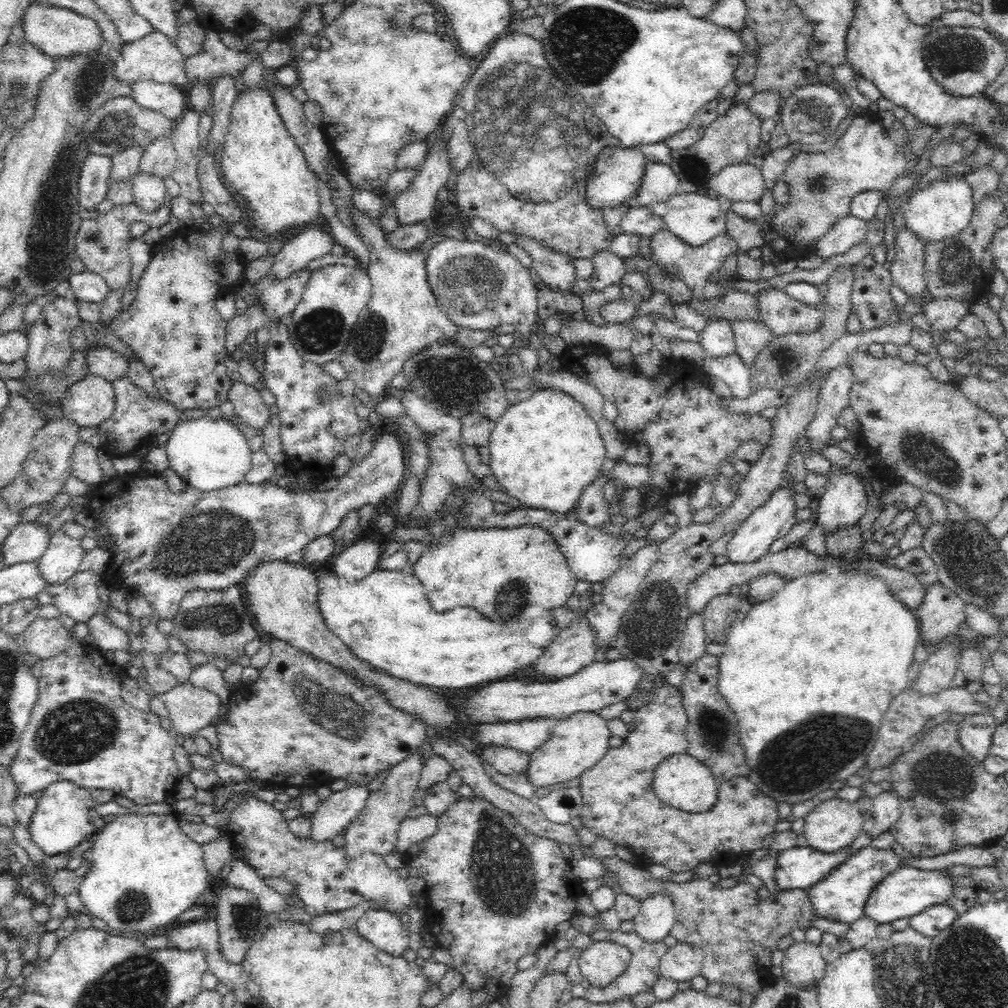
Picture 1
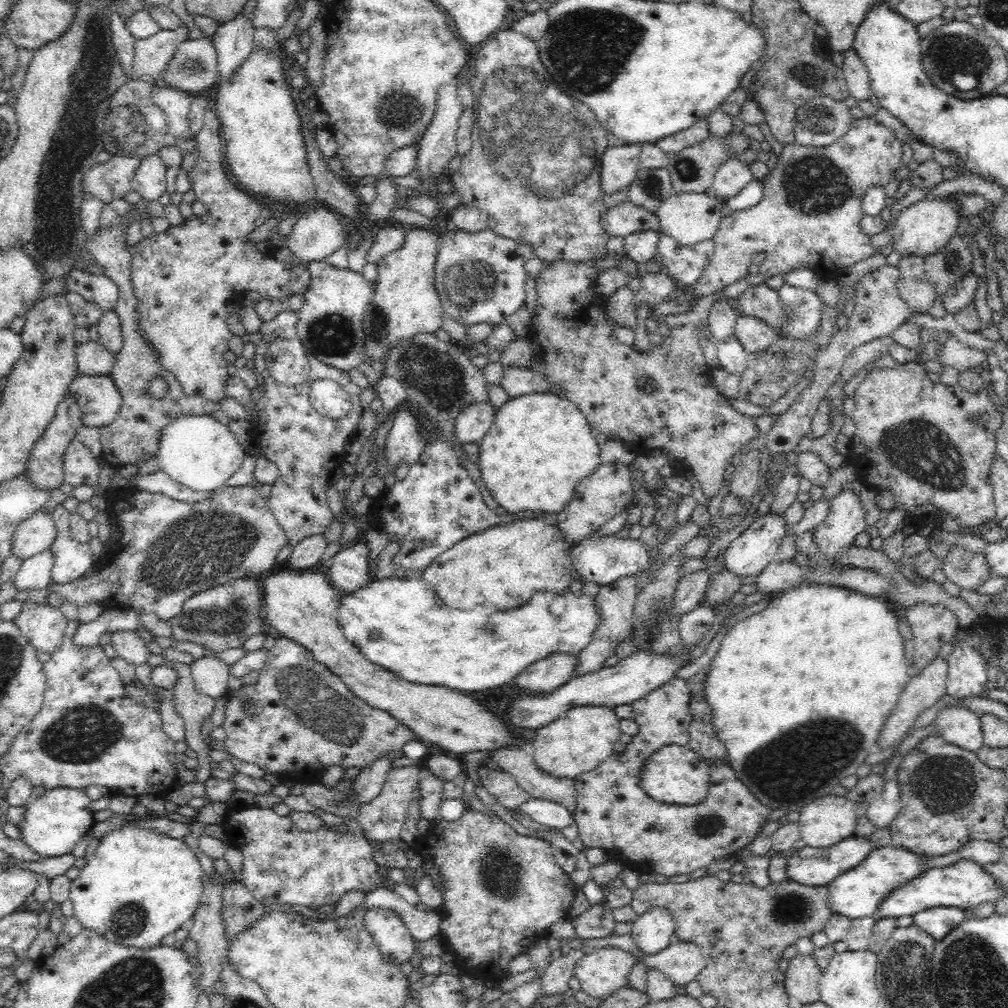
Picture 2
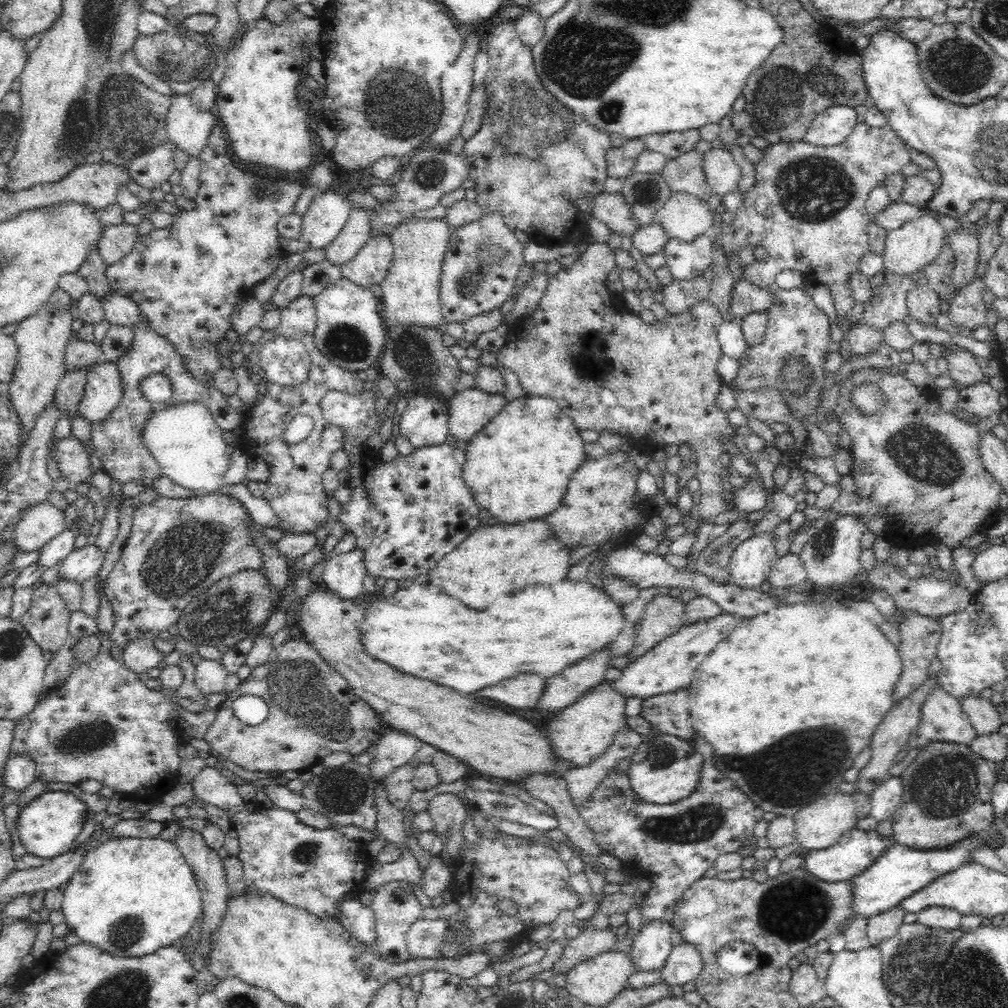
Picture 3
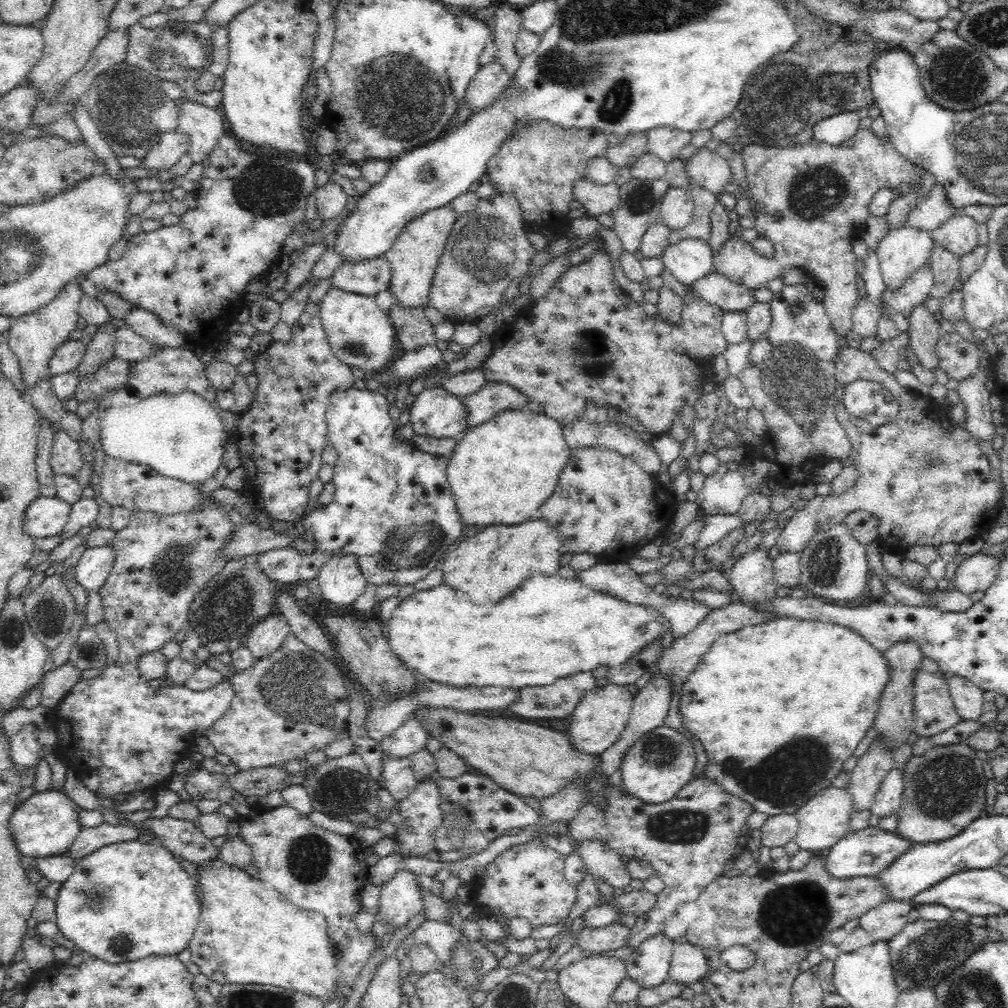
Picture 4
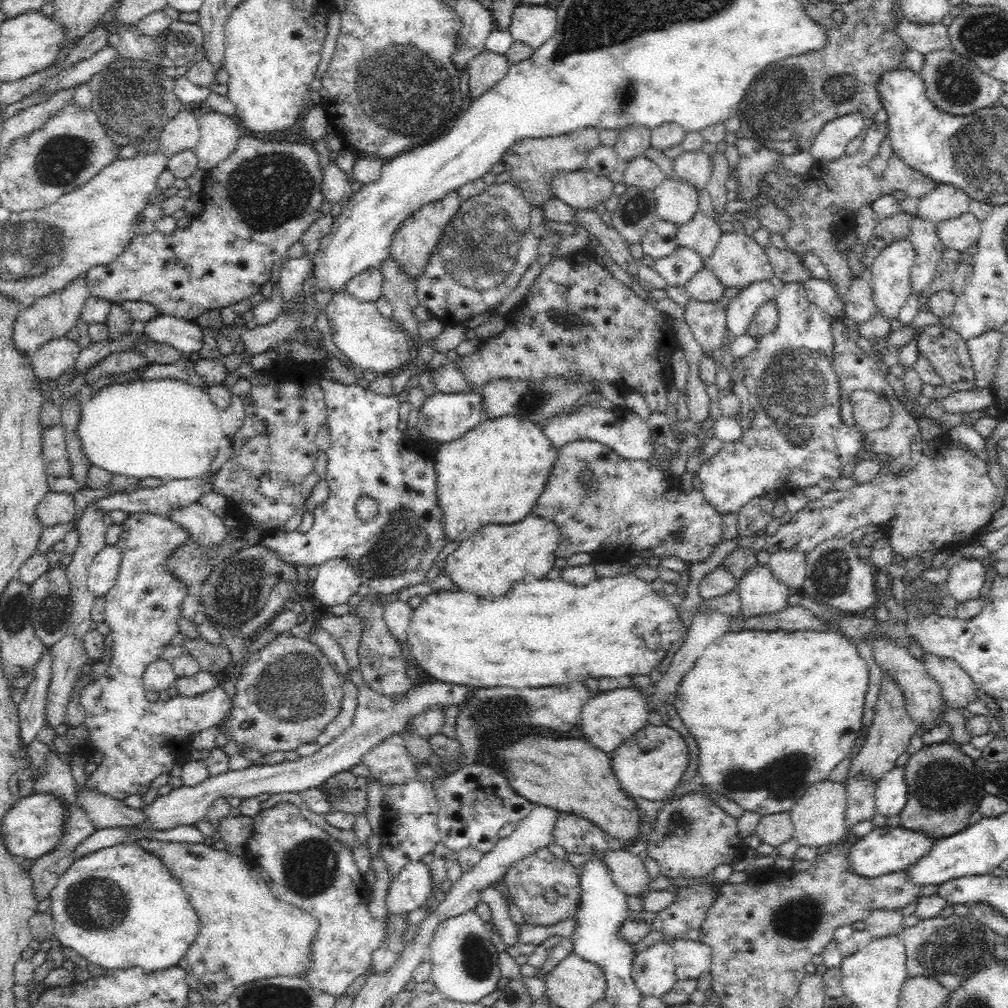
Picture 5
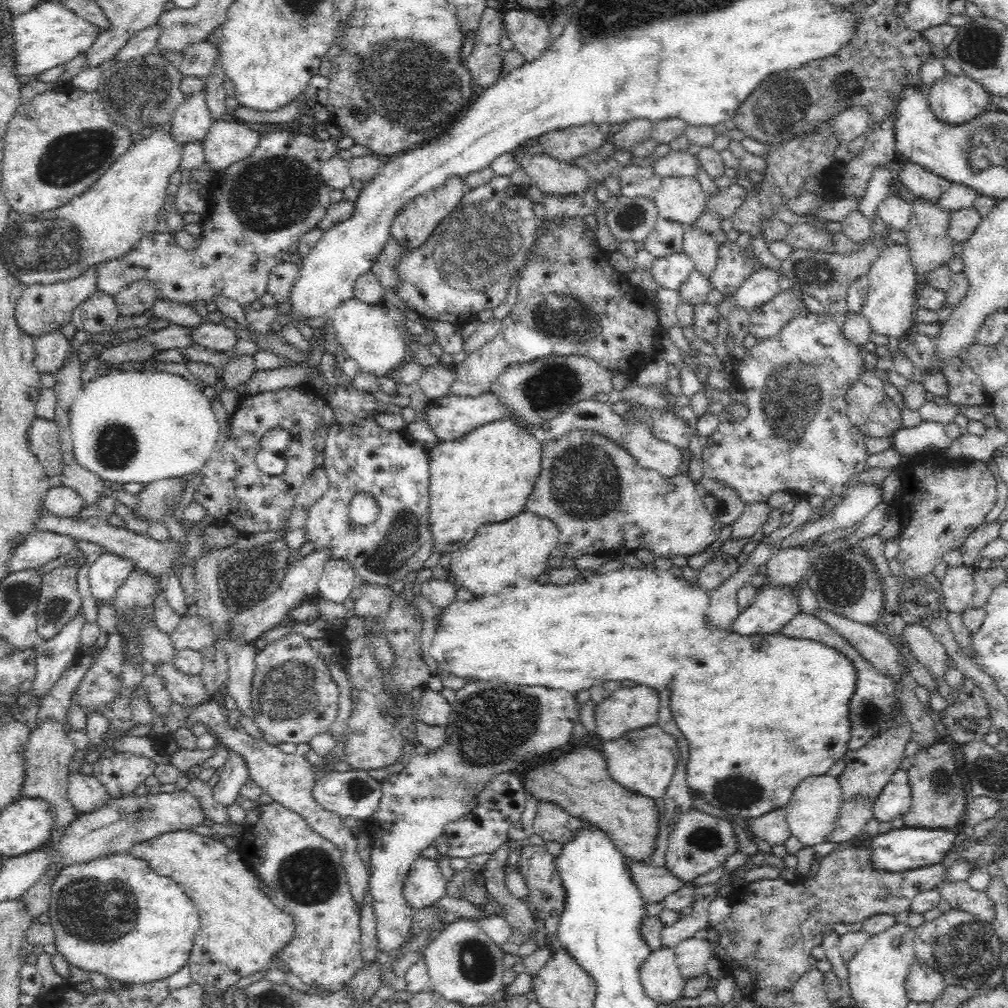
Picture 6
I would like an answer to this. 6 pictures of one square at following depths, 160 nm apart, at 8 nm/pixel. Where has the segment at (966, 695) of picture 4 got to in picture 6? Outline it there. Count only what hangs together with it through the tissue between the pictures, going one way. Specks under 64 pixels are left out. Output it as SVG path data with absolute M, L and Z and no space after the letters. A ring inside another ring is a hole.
M907 624L903 630L903 640L908 644L912 656L928 669L932 677L944 679L949 668L946 666L948 654L929 628Z

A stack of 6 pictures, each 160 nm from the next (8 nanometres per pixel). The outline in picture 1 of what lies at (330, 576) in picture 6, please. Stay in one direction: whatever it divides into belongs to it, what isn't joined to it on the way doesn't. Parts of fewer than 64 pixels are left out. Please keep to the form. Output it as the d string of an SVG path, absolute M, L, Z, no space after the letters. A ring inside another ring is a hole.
M355 540L346 550L337 551L331 558L331 571L346 582L358 582L375 571L382 556L378 542Z

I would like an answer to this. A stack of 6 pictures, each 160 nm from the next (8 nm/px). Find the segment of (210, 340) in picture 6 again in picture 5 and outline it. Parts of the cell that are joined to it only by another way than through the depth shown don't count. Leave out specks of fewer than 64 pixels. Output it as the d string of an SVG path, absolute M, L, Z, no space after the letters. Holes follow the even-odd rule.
M162 314L150 321L143 334L152 342L174 346L185 355L202 350L204 336L196 322Z

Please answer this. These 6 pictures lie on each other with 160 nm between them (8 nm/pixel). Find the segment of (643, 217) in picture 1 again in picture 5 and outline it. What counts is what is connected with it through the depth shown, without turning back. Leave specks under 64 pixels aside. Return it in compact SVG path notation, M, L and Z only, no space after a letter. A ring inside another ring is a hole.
M587 166L570 172L556 173L550 188L554 197L573 209L592 210L604 204L612 195L614 183L606 176L598 176Z

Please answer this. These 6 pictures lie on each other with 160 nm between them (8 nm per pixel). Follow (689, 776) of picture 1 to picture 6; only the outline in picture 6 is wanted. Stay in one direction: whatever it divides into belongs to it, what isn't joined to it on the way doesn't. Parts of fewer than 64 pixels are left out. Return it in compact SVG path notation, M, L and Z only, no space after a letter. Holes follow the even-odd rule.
M658 725L626 732L616 740L602 742L610 776L620 785L642 796L660 800L673 777L679 749L676 740Z

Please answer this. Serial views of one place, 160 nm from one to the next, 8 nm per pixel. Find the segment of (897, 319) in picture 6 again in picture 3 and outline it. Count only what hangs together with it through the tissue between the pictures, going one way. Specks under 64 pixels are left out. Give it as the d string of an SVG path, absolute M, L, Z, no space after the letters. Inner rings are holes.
M924 211L918 219L905 223L897 230L890 230L887 234L883 255L884 270L886 273L904 277L923 273L924 268L938 257L942 246L946 243L945 230L931 213Z

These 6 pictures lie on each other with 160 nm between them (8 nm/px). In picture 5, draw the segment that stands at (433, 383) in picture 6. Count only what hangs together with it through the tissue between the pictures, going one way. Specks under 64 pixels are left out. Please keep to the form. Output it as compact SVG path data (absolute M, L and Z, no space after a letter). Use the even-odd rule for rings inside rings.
M436 350L434 352L431 361L428 363L427 370L431 373L436 390L442 393L476 391L474 388L469 387L465 376L458 370L455 363L456 361L451 361L446 357L445 350Z

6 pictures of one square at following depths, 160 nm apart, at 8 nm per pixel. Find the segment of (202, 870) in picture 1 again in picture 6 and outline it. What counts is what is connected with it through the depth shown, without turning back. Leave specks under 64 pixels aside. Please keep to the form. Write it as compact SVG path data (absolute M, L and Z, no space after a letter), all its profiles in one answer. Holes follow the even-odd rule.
M127 852L61 869L51 886L47 915L55 934L56 949L69 964L125 984L165 980L184 968L190 959L194 935L200 924L196 907L177 882L167 876L158 876L147 862Z

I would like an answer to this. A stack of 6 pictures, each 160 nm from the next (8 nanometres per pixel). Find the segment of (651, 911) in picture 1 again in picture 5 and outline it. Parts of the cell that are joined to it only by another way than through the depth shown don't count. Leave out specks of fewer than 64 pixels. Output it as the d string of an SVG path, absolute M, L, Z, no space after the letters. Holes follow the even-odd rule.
M656 942L632 961L632 978L643 996L668 994L678 978L675 975L675 949L667 942Z

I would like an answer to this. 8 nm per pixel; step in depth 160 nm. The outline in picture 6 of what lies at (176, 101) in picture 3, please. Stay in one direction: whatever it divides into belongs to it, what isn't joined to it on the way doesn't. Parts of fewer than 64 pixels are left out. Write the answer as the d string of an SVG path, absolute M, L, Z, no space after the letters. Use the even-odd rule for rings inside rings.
M211 120L210 130L201 141L205 168L218 171L248 158L258 146L260 138L258 131L236 120Z

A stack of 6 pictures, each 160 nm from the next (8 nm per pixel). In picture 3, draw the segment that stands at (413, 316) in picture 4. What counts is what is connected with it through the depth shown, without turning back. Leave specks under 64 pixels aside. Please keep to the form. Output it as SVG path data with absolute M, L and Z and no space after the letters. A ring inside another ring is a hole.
M396 324L394 328L388 329L387 344L383 349L381 360L377 363L381 376L385 376L392 381L406 380L409 386L404 391L405 397L409 400L412 397L426 396L440 399L444 405L448 406L449 400L460 387L456 379L460 374L458 359L452 357L448 347L443 343L443 328L426 328L422 326L403 326Z

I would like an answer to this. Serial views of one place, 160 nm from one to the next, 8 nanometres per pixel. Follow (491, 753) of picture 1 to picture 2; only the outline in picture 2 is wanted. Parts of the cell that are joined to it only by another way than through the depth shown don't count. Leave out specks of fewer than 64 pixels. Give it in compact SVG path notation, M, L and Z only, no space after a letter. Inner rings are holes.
M509 747L497 751L490 756L496 766L512 775L516 782L532 798L546 798L552 803L564 805L574 818L577 808L576 785L574 779L568 777L552 777L538 769L529 749Z

